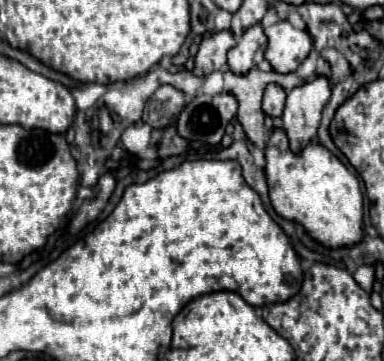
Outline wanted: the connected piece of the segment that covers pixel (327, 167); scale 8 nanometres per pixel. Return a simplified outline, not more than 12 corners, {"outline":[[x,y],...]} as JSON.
{"outline":[[313,141],[265,143],[275,213],[327,247],[361,241],[359,181]]}

